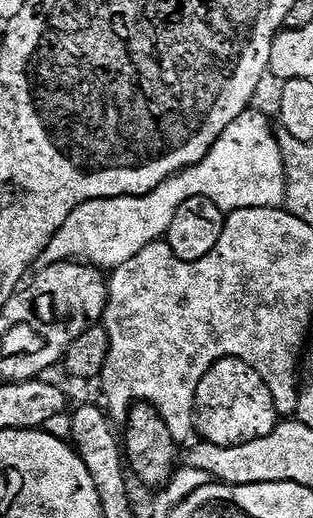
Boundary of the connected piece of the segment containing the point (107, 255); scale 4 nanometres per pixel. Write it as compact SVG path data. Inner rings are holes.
M255 107L248 108L225 127L223 134L197 164L180 169L150 193L98 197L78 205L45 247L42 264L46 266L84 257L83 261L92 266L114 271L119 265L129 263L137 251L166 238L177 207L190 197L208 197L217 203L224 215L253 207L278 209L286 202L287 176L279 138L276 130L271 130L265 114L258 113Z

